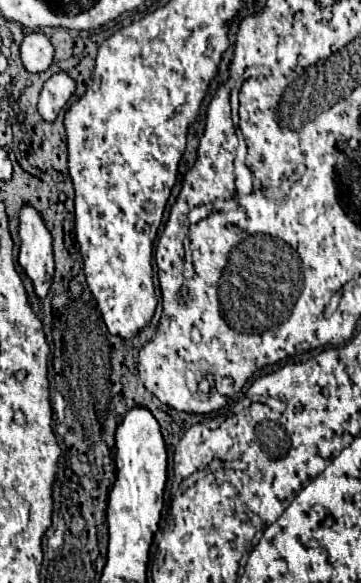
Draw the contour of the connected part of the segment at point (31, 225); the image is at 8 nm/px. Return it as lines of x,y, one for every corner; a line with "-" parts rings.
25,204
21,208
21,250
19,250
19,266
33,280
35,292
39,298
45,298
53,280
53,240
41,218
41,214

